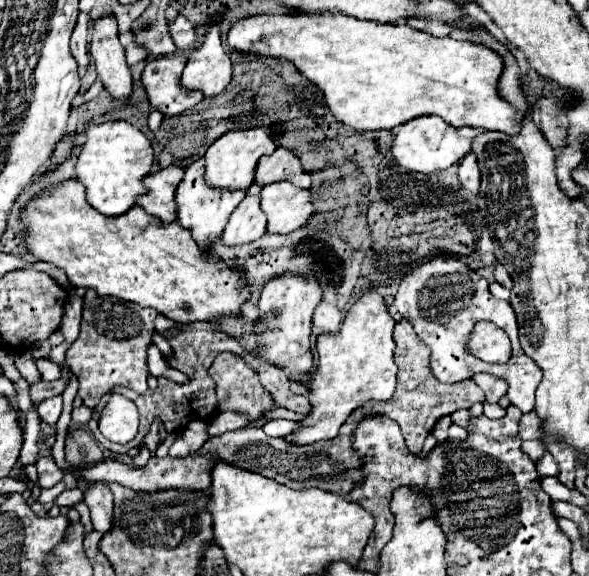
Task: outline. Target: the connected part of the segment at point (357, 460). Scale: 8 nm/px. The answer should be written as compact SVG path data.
M71 376L69 384L62 394L63 408L61 420L55 424L57 428L57 440L51 449L51 456L61 470L73 470L79 478L85 482L117 482L121 486L127 486L131 490L143 490L143 492L159 492L159 490L169 490L169 488L191 488L191 490L207 490L211 486L211 470L217 462L227 462L237 468L257 472L265 478L271 478L279 484L285 484L293 490L305 490L305 488L321 488L325 492L335 492L341 496L347 496L351 488L355 488L361 480L365 480L365 474L361 472L363 460L353 448L351 436L355 432L355 426L359 418L353 414L347 424L339 430L339 436L335 440L325 440L325 442L315 442L309 446L295 446L287 444L283 438L271 438L265 436L259 424L251 424L233 432L225 432L221 436L211 438L199 452L187 458L157 458L151 456L147 466L135 468L131 464L123 464L113 458L103 458L91 468L79 468L77 464L67 462L65 458L65 434L71 424L71 413L73 410L73 401L78 392L78 380L76 376Z

